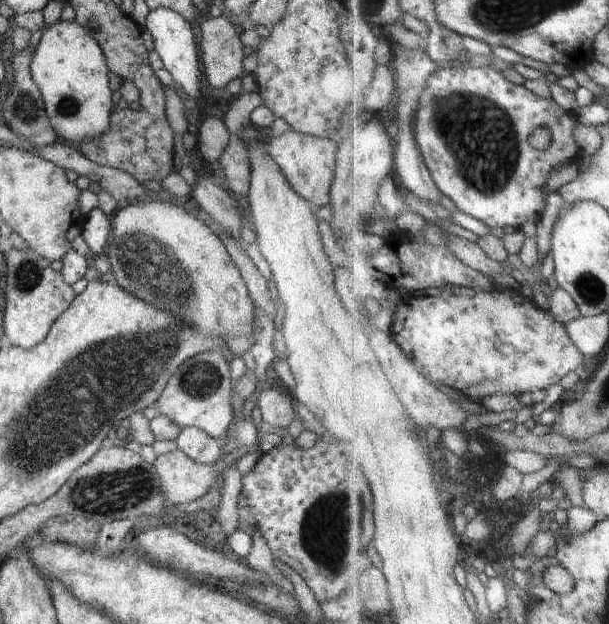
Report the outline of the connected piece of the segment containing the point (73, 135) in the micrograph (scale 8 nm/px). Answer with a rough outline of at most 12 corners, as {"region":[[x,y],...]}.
{"region":[[49,25],[31,77],[60,140],[96,138],[115,109],[101,46]]}

